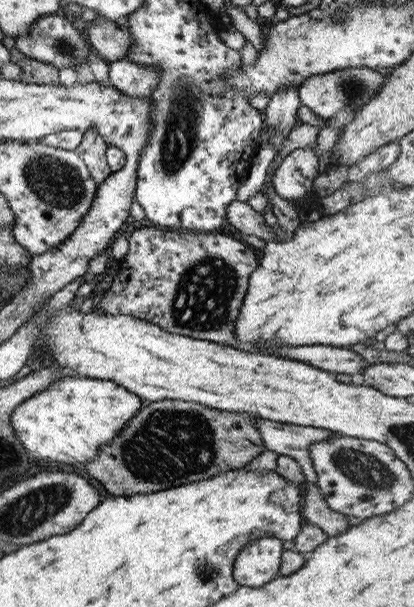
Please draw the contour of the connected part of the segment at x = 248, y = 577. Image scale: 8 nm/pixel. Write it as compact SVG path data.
M264 535L242 546L231 572L240 587L256 588L276 578L282 543L279 538Z

